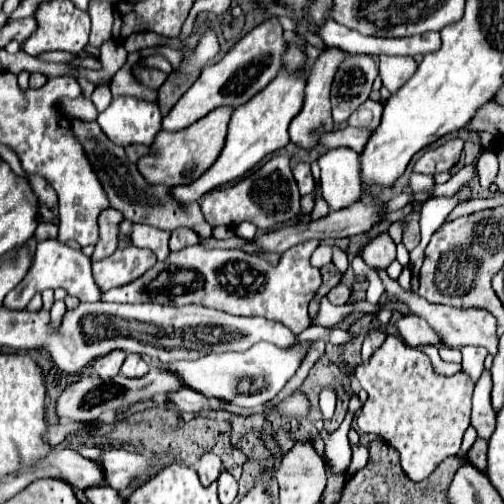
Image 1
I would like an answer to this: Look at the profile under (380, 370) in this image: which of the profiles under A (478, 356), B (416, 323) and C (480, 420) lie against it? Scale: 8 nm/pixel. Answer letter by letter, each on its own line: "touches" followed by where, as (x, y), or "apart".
A: touches (468, 376)
B: touches (407, 342)
C: touches (471, 402)

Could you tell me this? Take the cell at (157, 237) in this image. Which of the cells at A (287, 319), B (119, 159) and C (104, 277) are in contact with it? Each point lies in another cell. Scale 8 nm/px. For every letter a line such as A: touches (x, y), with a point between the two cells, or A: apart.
A: touches (165, 258)
B: touches (152, 224)
C: touches (148, 248)

